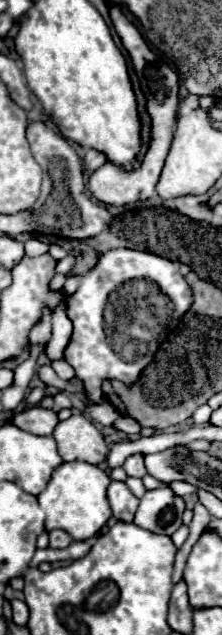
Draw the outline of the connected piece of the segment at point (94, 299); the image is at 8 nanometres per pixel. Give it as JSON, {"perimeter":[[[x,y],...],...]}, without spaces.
{"perimeter":[[[113,249],[101,255],[99,263],[81,277],[79,289],[75,295],[67,297],[67,315],[73,321],[73,339],[65,351],[65,361],[75,369],[77,377],[83,381],[87,397],[93,403],[103,403],[103,393],[101,393],[101,381],[103,379],[119,379],[123,383],[135,383],[139,373],[151,363],[151,351],[149,349],[145,355],[137,357],[135,361],[123,361],[107,343],[105,333],[103,333],[103,309],[107,303],[109,293],[121,285],[123,281],[129,279],[147,279],[157,283],[157,287],[173,301],[175,305],[175,319],[179,319],[189,307],[191,307],[191,291],[185,281],[185,277],[175,269],[175,265],[169,259],[163,259],[159,255],[147,253],[147,251],[133,251],[133,249]]]}

